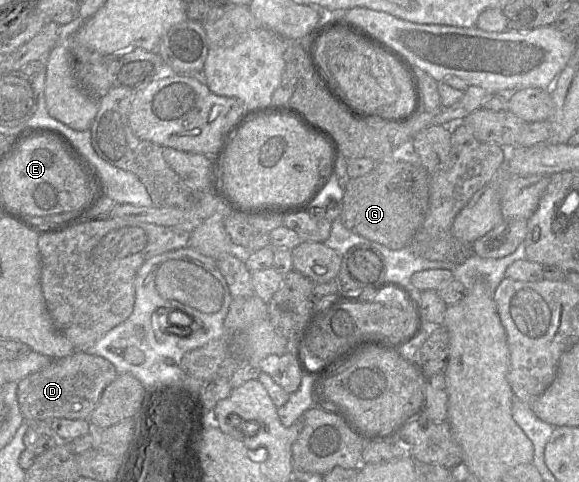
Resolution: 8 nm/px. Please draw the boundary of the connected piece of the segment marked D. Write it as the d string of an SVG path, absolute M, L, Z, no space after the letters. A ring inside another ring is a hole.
M75 351L68 357L53 359L45 368L17 382L17 398L23 420L88 420L103 391L117 376L116 368L111 362L86 352Z

